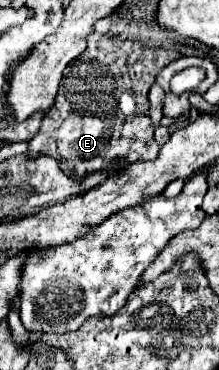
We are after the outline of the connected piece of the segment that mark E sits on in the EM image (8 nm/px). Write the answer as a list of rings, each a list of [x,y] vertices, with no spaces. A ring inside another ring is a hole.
[[[91,33],[87,49],[65,69],[53,107],[43,117],[39,133],[29,141],[27,157],[55,157],[69,177],[107,169],[111,161],[155,159],[159,145],[153,139],[147,95],[157,73],[177,57],[181,57],[179,49],[143,47],[139,41],[125,39],[121,43],[119,37]]]

